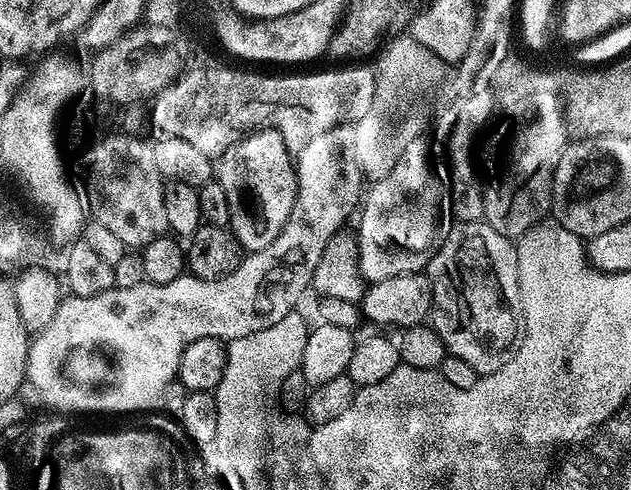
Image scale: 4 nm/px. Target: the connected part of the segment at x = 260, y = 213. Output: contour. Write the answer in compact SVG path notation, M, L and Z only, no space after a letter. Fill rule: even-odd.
M276 127L253 131L227 146L214 161L214 181L226 193L228 225L241 250L262 251L278 239L296 202L294 157Z

